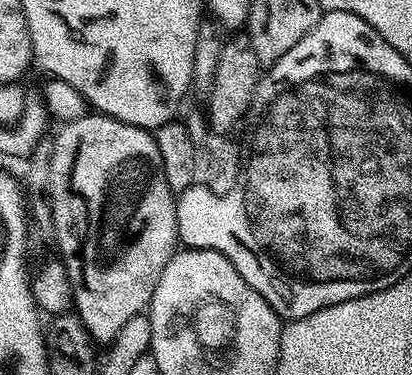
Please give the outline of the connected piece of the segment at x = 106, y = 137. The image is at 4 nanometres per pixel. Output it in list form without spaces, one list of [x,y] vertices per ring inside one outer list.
[[[89,113],[78,121],[63,124],[59,129],[61,131],[54,135],[53,160],[50,161],[54,227],[57,229],[54,243],[55,246],[60,246],[61,253],[65,255],[65,257],[63,256],[63,264],[68,270],[68,276],[73,288],[75,288],[75,314],[79,315],[97,344],[107,345],[112,342],[114,337],[118,337],[118,329],[122,329],[122,325],[126,325],[126,321],[143,316],[147,312],[148,304],[152,302],[154,297],[154,289],[162,277],[162,269],[166,269],[166,265],[178,250],[178,236],[176,233],[177,196],[166,181],[166,173],[162,169],[162,153],[158,153],[156,136],[151,130],[135,127],[99,113]]]

